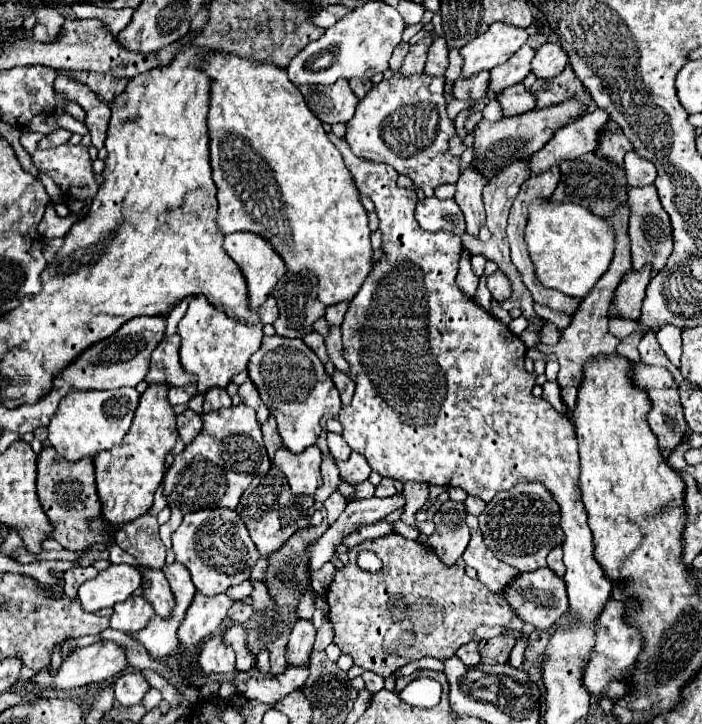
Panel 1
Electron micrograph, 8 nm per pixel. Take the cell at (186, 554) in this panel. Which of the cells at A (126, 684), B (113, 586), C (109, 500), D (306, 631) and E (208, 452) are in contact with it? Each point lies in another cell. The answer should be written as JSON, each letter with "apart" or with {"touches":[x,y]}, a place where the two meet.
{"A":"apart","B":"apart","C":"apart","D":"apart","E":{"touches":[210,508]}}

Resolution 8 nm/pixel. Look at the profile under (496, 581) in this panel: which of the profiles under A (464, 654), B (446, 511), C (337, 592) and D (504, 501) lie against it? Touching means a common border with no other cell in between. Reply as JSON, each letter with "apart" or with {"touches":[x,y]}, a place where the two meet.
{"A":"apart","B":{"touches":[469,535]},"C":{"touches":[488,587]},"D":{"touches":[492,551]}}

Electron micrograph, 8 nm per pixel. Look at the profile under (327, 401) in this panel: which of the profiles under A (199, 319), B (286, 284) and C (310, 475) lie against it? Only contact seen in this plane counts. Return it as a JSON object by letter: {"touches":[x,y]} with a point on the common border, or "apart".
{"A":{"touches":[254,352]},"B":{"touches":[288,337]},"C":{"touches":[297,453]}}

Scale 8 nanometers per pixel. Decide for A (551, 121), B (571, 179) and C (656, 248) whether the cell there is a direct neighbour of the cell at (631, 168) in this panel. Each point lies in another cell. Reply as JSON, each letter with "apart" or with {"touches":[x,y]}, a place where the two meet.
{"A":"apart","B":{"touches":[625,176]},"C":{"touches":[640,186]}}

